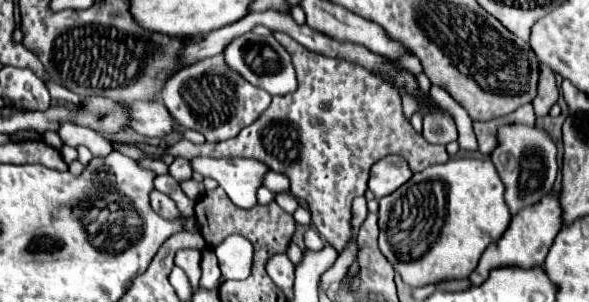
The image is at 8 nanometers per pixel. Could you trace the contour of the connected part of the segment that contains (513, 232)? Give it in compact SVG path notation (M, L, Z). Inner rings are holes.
M559 191L547 193L547 197L539 201L539 205L531 205L531 209L521 209L517 215L513 215L503 237L497 243L489 245L484 251L473 275L469 277L471 285L481 285L487 279L487 273L497 265L521 265L521 267L541 265L545 261L549 247L553 245L555 235L563 227L561 215L563 215L563 209L559 205Z

